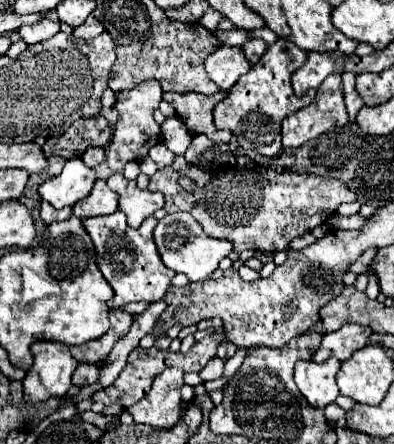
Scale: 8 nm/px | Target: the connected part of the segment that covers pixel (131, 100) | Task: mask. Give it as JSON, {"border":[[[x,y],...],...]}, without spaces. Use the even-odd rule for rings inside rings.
{"border":[[[156,80],[140,82],[132,90],[124,90],[118,94],[116,108],[120,112],[120,120],[114,126],[112,140],[106,150],[106,162],[114,172],[124,172],[126,162],[142,160],[148,156],[148,150],[160,140],[160,126],[154,120],[154,110],[162,102],[162,86]]]}

